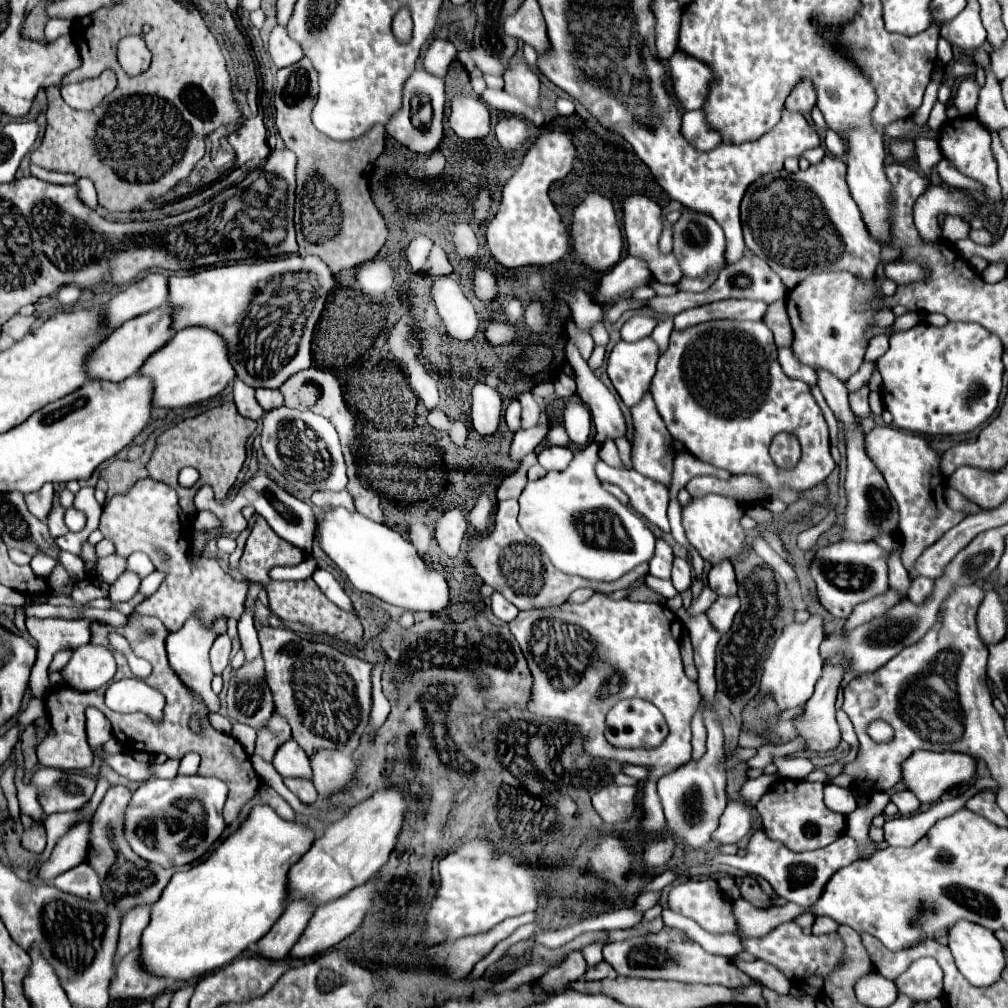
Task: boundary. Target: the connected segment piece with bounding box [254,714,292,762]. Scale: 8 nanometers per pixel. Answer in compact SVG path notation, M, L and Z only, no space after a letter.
M274 714L274 716L270 718L268 726L262 728L262 730L258 730L258 740L256 740L256 750L254 750L254 754L262 756L266 762L272 762L276 750L278 750L284 742L288 742L290 738L292 738L292 736L290 736L290 726L288 726L288 722L286 722L282 716Z

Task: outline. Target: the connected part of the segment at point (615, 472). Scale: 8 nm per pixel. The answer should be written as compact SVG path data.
M626 437L615 440L621 460L625 468L612 468L606 462L596 464L596 474L600 480L606 480L610 484L620 486L628 498L632 508L644 516L648 522L656 524L660 530L670 532L670 524L666 518L666 508L668 508L668 492L664 486L656 484L650 478L644 478L632 468L630 459L631 444Z

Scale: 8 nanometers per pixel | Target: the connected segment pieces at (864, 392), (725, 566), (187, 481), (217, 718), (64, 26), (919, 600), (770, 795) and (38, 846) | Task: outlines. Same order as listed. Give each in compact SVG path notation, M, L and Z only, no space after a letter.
M866 384L860 390L850 392L850 408L860 418L866 418L870 414L870 408L868 408L868 386Z
M720 560L720 564L714 564L708 572L708 586L718 594L718 596L734 596L738 586L736 586L736 576L734 576L734 566L730 560Z
M184 468L180 470L180 486L194 486L200 478L200 472L196 468Z
M210 715L209 721L211 725L219 732L230 734L232 730L232 724L226 718L220 715Z
M50 20L46 24L46 42L52 42L54 38L60 38L64 34L70 34L70 20Z
M918 576L912 580L912 586L908 590L908 598L916 604L924 604L924 600L934 592L934 580L926 576Z
M778 780L770 792L766 792L756 810L762 818L762 826L770 840L782 842L784 846L792 848L794 852L804 850L818 850L832 844L840 838L846 830L846 818L828 810L824 804L824 784L820 782L800 782L800 780Z
M36 828L36 830L28 830L22 836L22 848L34 854L40 854L46 848L46 834L44 828Z

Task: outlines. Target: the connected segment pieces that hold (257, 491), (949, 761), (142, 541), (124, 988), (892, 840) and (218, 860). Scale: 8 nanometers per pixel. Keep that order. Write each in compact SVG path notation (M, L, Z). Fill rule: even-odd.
M260 474L260 476L254 476L250 478L244 486L244 492L238 490L236 498L232 502L240 502L242 508L244 506L254 506L256 512L274 528L274 532L284 538L284 540L294 540L294 546L306 550L310 548L312 550L312 542L314 542L314 534L316 534L316 514L314 514L314 508L302 500L298 500L296 496L292 496L286 488L278 486L272 478L268 478L266 474Z
M916 750L904 764L900 766L902 770L902 780L906 788L920 800L920 802L936 802L942 794L946 794L952 786L962 786L970 782L974 770L976 770L976 760L958 754L958 752L928 752L928 750Z
M142 478L128 492L116 494L104 504L98 526L104 538L108 538L116 546L118 556L144 552L150 556L154 568L166 574L160 588L150 598L144 598L134 608L134 614L160 618L168 632L180 630L192 616L196 616L204 624L212 624L222 616L226 620L240 620L240 614L246 610L244 592L248 590L248 582L236 582L220 568L216 558L201 555L195 564L192 563L191 531L182 525L182 521L188 520L188 515L178 506L178 494L174 488L168 488L164 482L156 482L152 478ZM158 548L168 554L168 560L162 560L158 556Z
M138 950L124 956L118 962L116 974L110 984L110 1000L122 1002L138 1002L138 1000L154 1000L156 996L164 994L166 980L156 978L140 968Z
M972 786L964 794L960 794L956 798L950 798L950 800L942 800L942 802L934 804L926 812L912 814L912 816L896 816L896 818L886 820L886 824L884 824L884 838L886 838L888 846L912 846L912 844L916 844L930 830L930 826L936 820L940 820L940 818L944 818L944 814L948 814L948 808L954 808L954 806L956 806L956 810L964 808L966 802L976 792L980 792L980 790L976 790Z
M254 806L248 820L242 822L242 826L228 836L208 860L192 866L190 870L176 872L164 888L160 900L152 904L152 920L138 946L140 952L144 952L144 968L148 968L148 972L156 972L158 976L186 982L230 964L242 954L242 950L256 944L280 918L286 908L286 874L290 866L304 856L312 842L314 832L306 826L282 820L270 806Z

